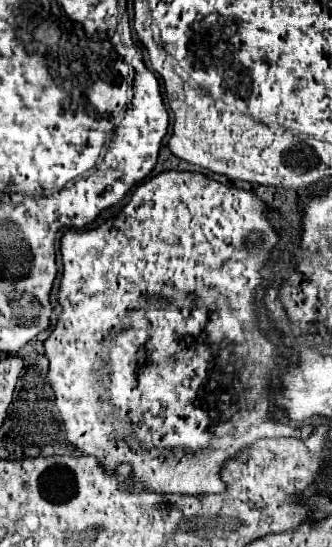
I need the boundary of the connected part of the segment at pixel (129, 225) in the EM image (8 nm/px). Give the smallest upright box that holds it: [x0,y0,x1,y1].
[45,171,313,495]

